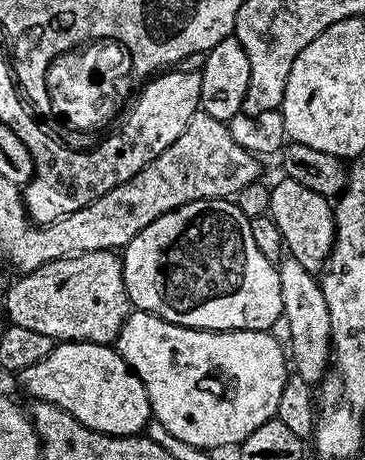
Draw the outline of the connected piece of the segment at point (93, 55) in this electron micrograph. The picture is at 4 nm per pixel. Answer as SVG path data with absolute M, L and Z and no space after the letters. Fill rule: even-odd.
M111 38L89 42L85 53L72 53L62 56L52 67L48 75L47 89L50 95L51 107L57 118L68 119L69 123L78 129L90 129L104 122L114 111L116 103L100 92L98 71L104 71L110 60L110 53L125 50L123 45ZM80 63L80 65L76 65Z

